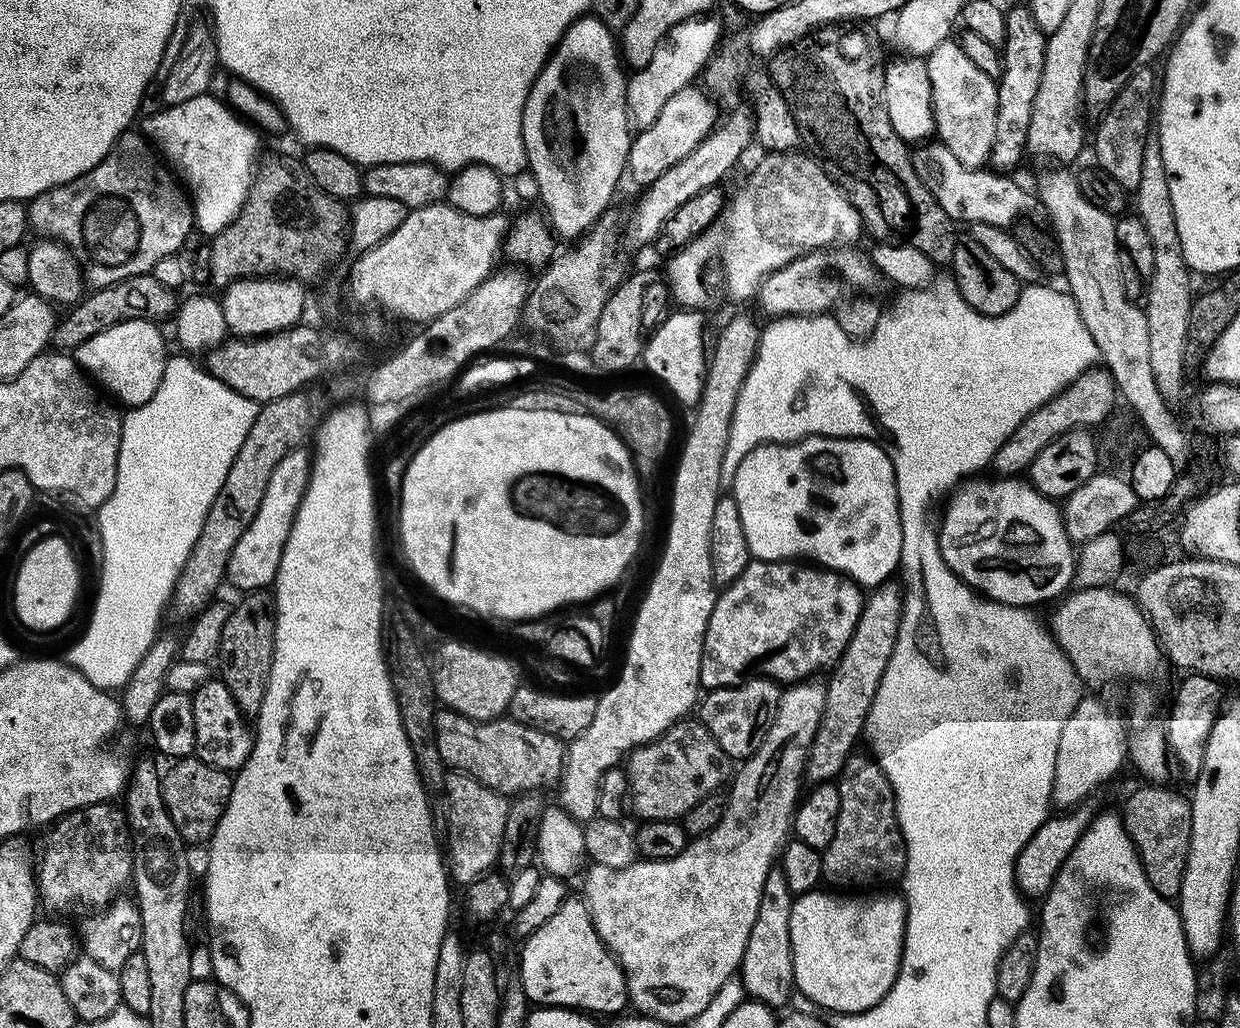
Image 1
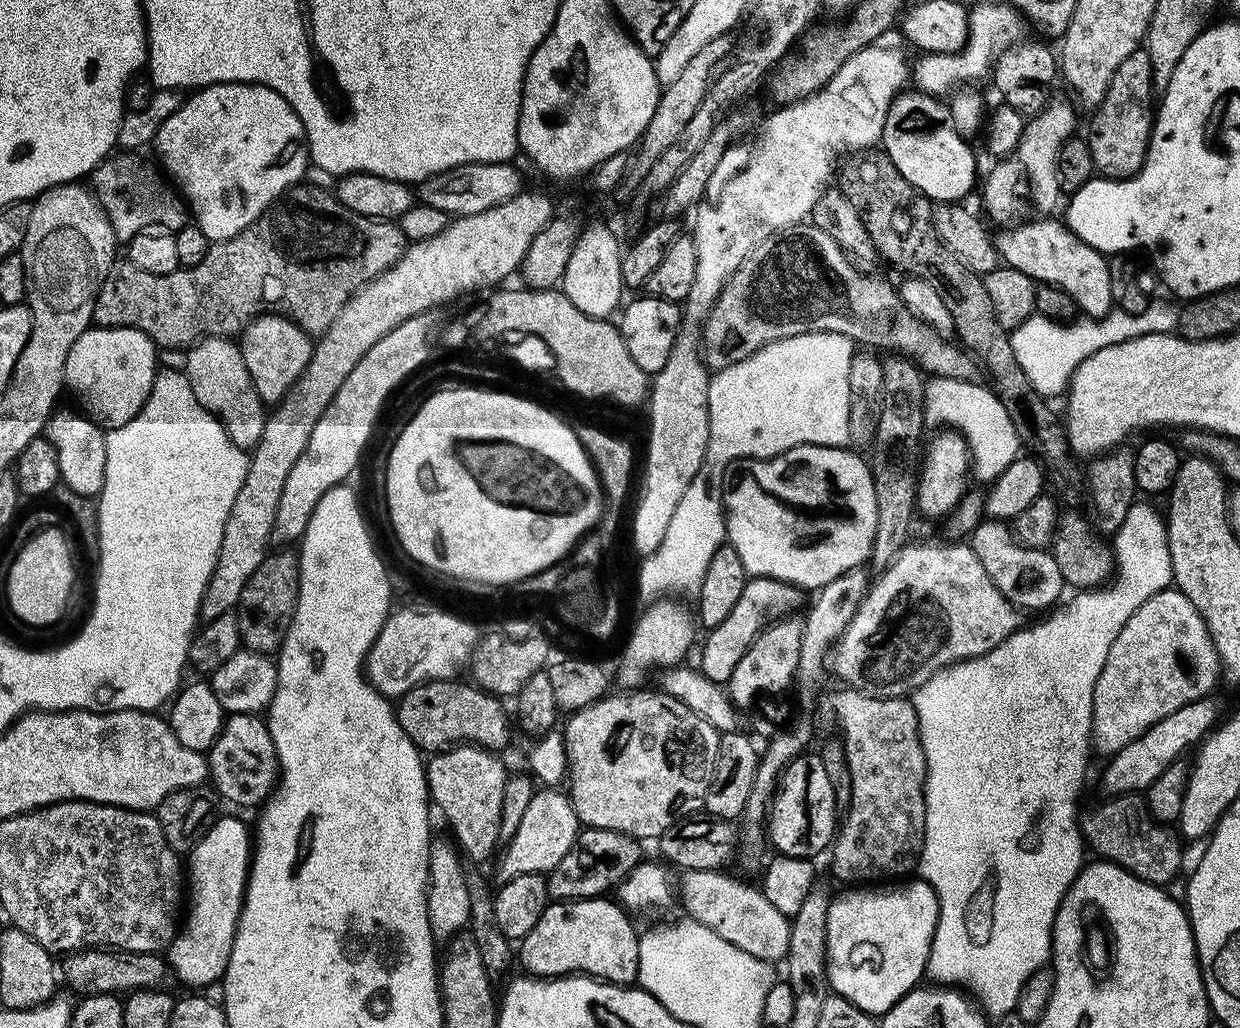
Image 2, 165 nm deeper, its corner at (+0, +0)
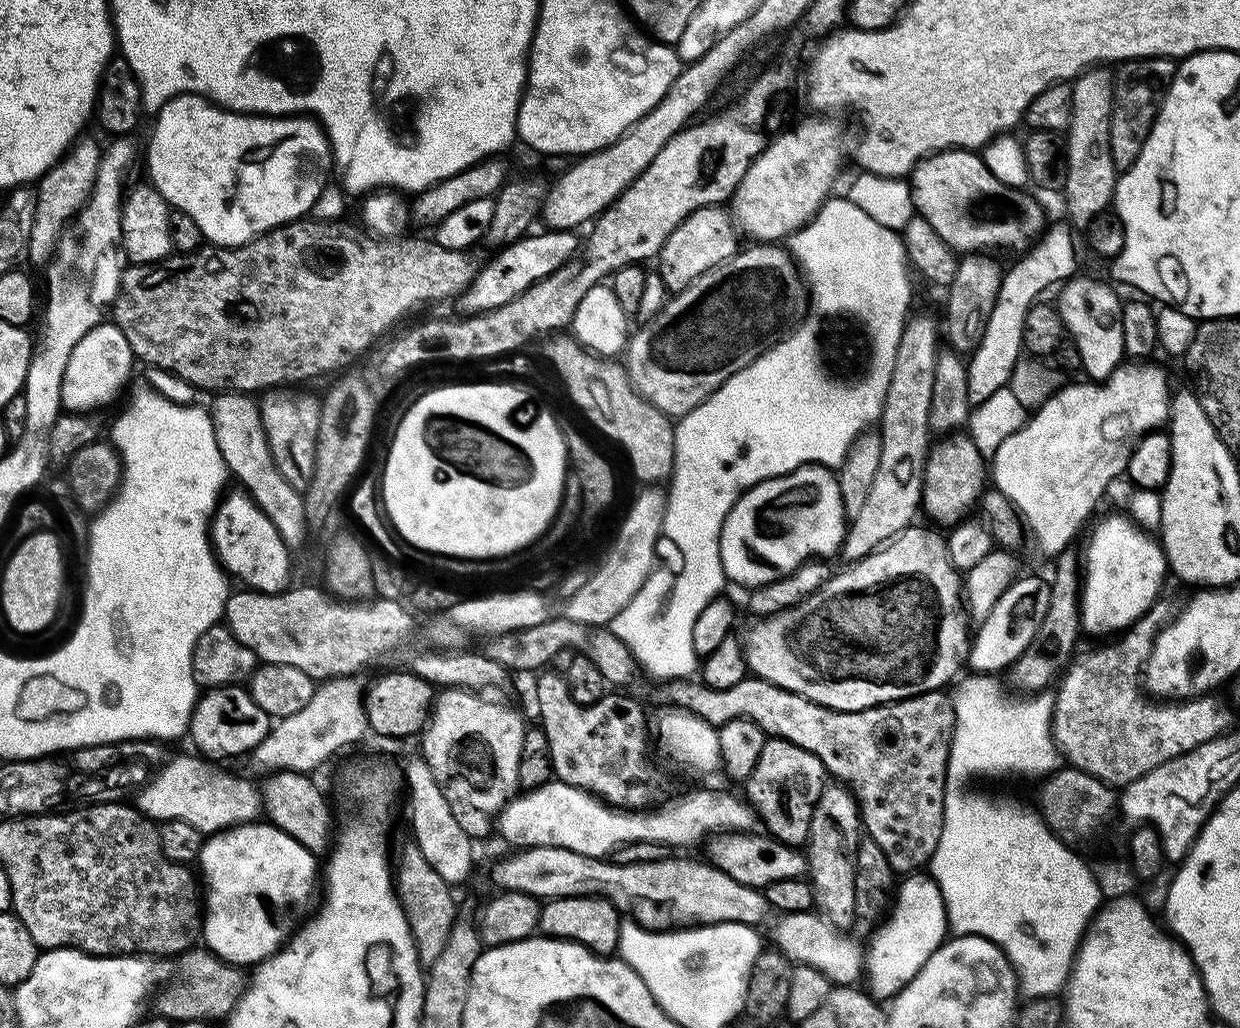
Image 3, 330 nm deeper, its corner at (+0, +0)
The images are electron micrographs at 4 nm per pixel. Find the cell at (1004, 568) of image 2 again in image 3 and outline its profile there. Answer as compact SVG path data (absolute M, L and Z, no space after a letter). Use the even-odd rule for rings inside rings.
M1024 576L1012 581L1012 585L999 596L986 619L979 621L977 630L970 640L970 651L966 661L967 667L976 674L998 674L999 671L1011 669L1021 654L1030 646L1042 620L1046 616L1047 607L1050 606L1051 583L1040 576Z

